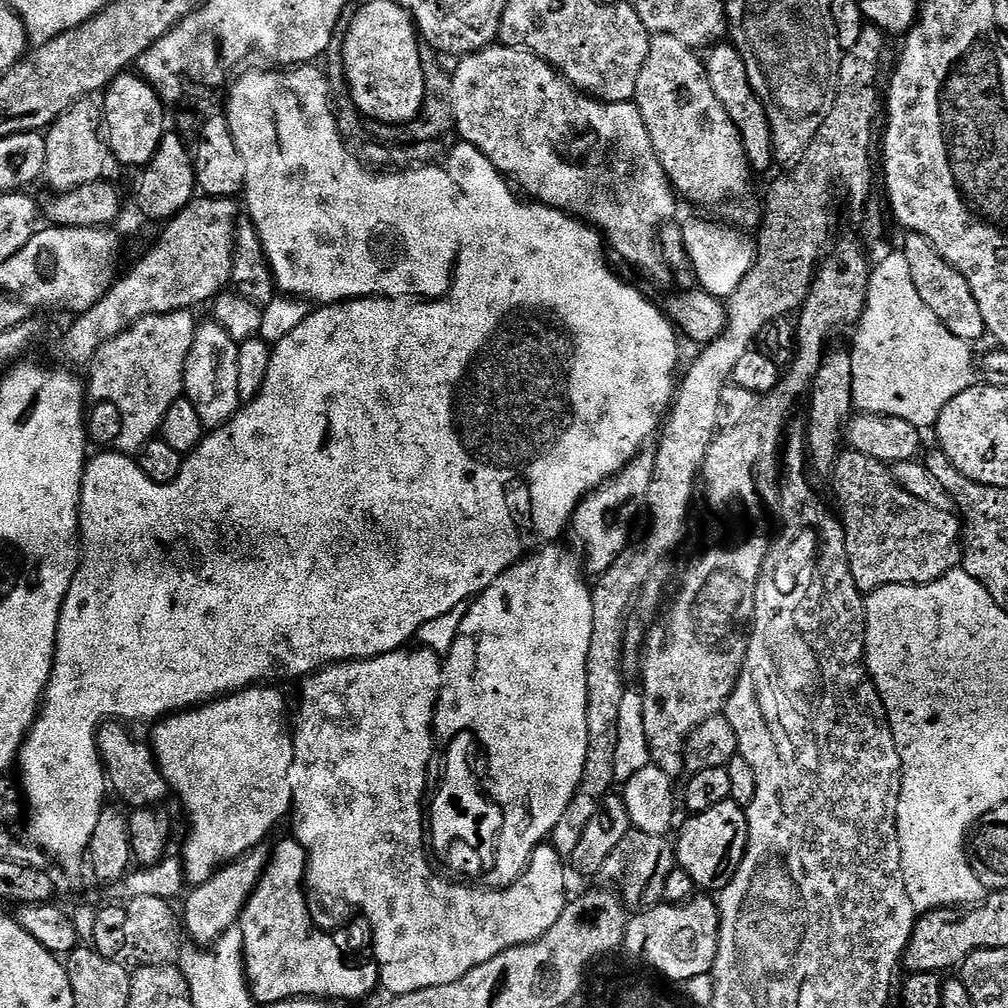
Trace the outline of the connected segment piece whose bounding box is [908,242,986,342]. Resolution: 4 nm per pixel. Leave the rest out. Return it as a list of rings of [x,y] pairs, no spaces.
[[[920,242],[916,249],[908,252],[908,261],[916,277],[918,290],[924,295],[925,302],[938,314],[944,321],[945,326],[949,328],[958,338],[969,342],[985,339],[986,329],[982,310],[979,309],[978,302],[970,290],[968,280],[957,268],[952,267],[935,247],[928,242]]]

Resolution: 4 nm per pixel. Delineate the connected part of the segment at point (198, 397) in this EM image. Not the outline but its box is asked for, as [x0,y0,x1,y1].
[183,323,242,429]

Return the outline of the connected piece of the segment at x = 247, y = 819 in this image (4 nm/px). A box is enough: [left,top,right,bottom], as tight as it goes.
[150,686,294,886]

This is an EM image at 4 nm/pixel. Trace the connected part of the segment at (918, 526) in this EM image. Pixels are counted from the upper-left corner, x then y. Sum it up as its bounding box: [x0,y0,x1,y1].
[830,450,962,594]

